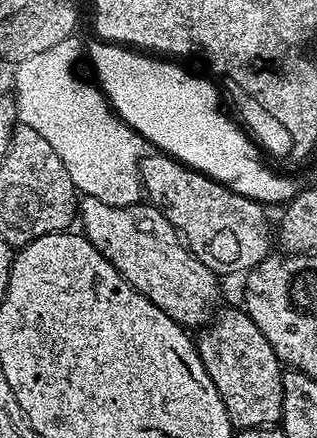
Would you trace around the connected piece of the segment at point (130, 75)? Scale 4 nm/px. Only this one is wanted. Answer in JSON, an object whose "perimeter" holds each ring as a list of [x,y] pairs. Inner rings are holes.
{"perimeter":[[[98,38],[92,40],[92,44],[86,45],[85,52],[88,57],[91,55],[91,64],[95,67],[96,74],[99,75],[98,87],[106,96],[107,103],[118,112],[119,117],[132,130],[138,132],[148,145],[155,144],[151,146],[158,151],[175,157],[182,164],[188,164],[199,172],[204,172],[206,176],[215,179],[218,184],[232,188],[237,194],[248,196],[250,200],[257,200],[264,206],[286,205],[301,191],[301,184],[298,184],[293,177],[282,176],[281,173],[274,172],[266,164],[268,161],[261,155],[256,141],[234,119],[231,121],[219,109],[220,89],[214,83],[211,85],[205,77],[194,76],[193,73],[186,72],[179,65],[182,63],[172,62],[167,58],[152,58],[130,47],[104,42]]]}

